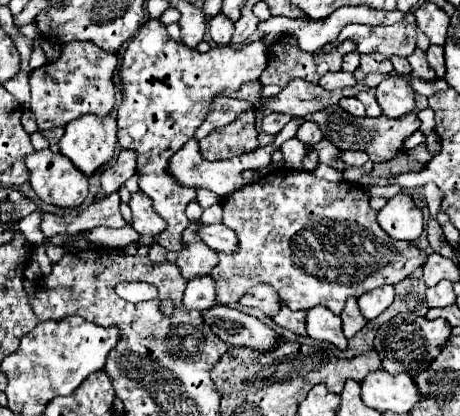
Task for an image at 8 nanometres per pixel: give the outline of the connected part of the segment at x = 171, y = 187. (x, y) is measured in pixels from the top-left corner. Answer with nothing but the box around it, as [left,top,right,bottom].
[118,20,268,250]

